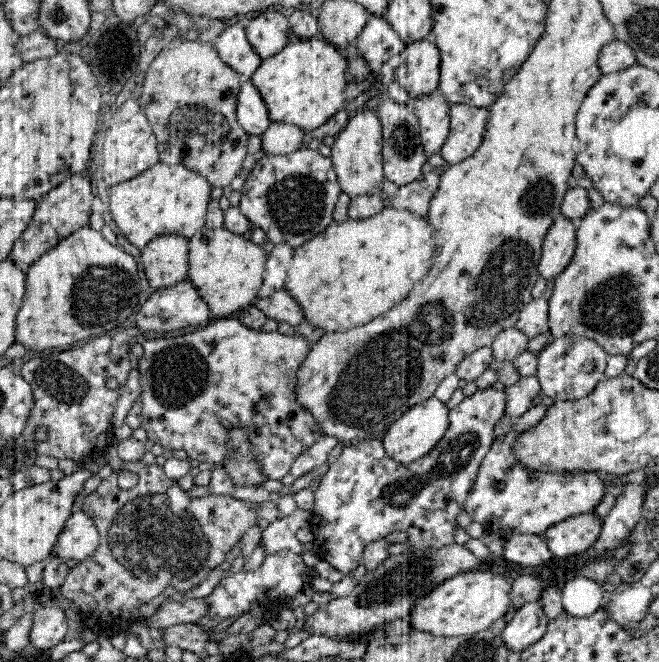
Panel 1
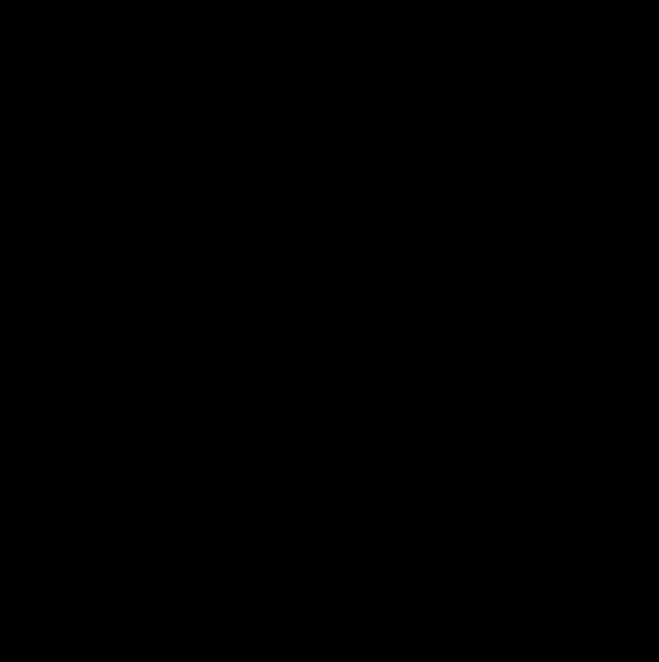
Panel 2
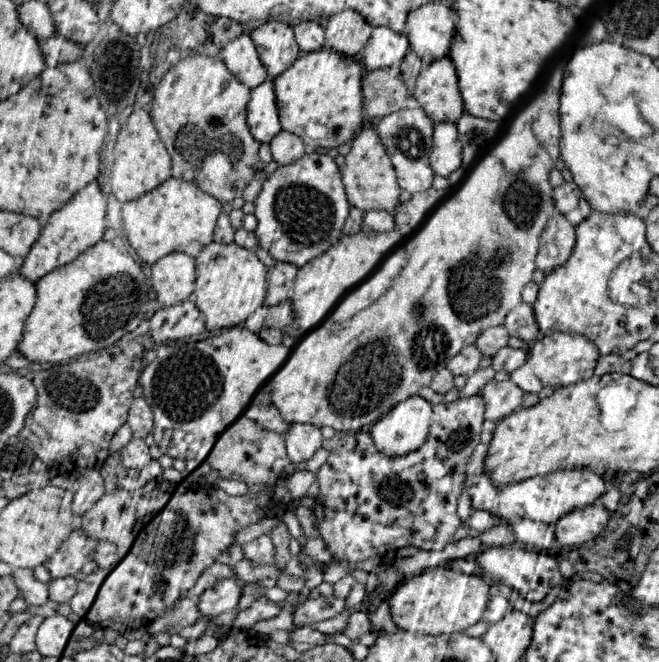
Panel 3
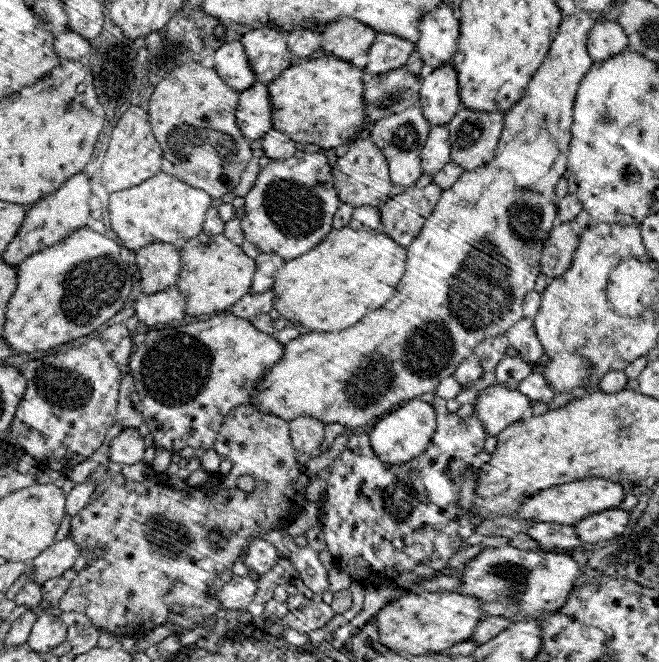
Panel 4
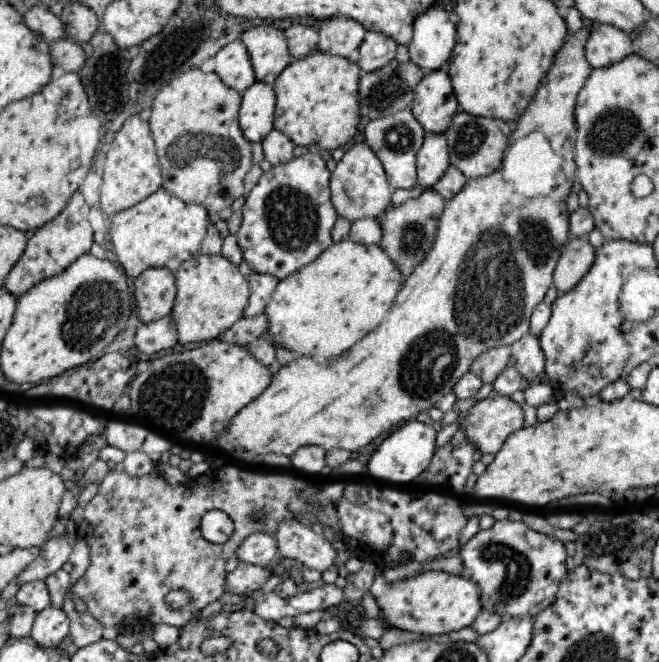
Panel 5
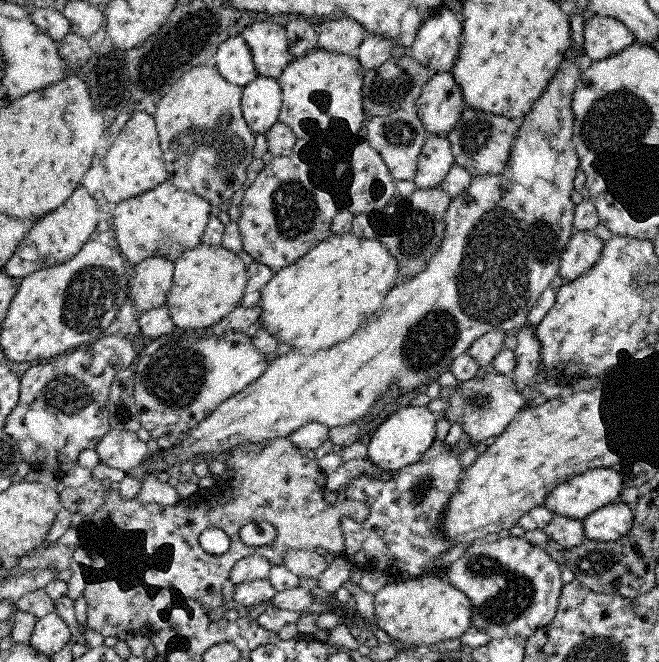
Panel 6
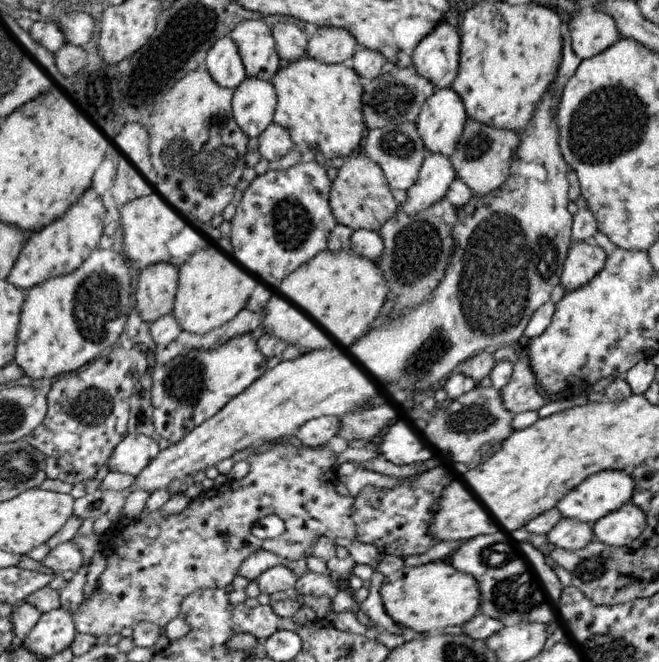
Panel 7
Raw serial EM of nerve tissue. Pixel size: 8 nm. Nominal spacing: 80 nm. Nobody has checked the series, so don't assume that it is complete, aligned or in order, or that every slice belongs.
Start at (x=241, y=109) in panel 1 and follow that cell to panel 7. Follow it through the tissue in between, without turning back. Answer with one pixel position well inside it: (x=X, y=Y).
(x=255, y=107)

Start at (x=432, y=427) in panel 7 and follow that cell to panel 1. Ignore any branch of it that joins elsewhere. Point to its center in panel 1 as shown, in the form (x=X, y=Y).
(x=522, y=392)

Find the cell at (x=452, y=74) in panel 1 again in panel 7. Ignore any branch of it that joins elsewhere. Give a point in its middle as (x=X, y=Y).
(x=509, y=58)

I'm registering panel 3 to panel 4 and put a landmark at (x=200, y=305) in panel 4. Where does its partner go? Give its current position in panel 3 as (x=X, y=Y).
(x=212, y=321)

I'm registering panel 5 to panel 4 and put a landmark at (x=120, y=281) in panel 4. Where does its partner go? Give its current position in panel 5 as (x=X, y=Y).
(x=121, y=306)

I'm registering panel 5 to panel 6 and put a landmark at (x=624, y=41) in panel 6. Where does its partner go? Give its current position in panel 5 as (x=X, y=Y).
(x=623, y=47)

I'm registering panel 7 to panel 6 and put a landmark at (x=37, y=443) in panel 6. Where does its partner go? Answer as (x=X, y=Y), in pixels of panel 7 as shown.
(x=60, y=454)

